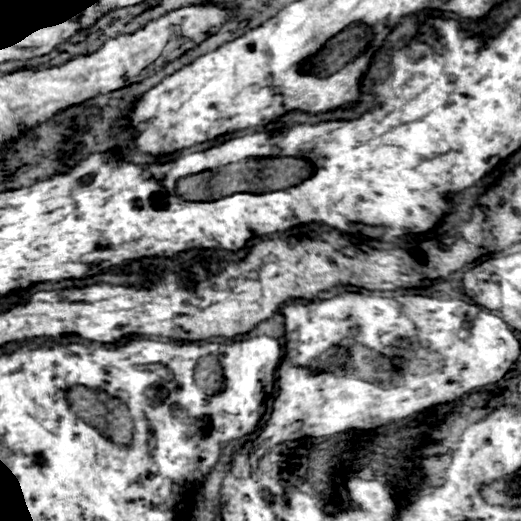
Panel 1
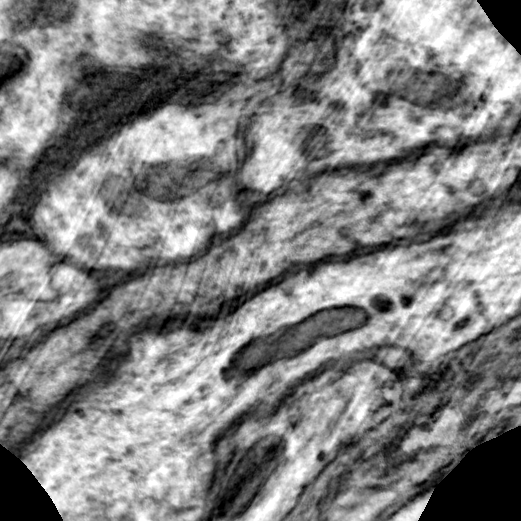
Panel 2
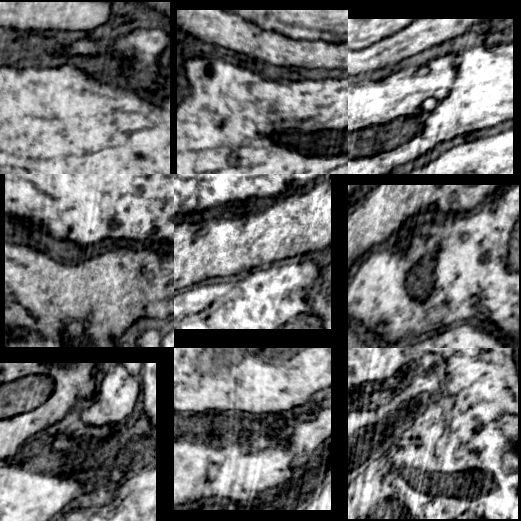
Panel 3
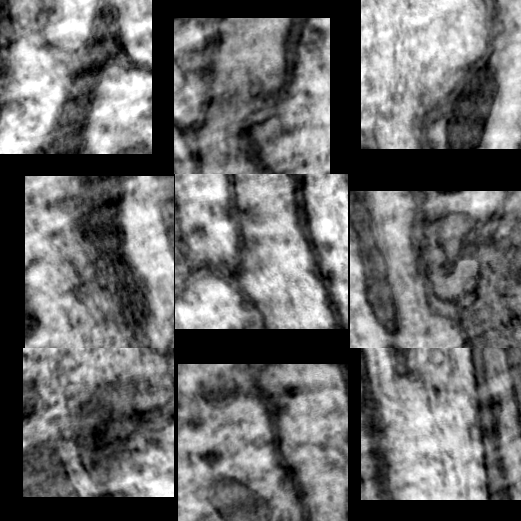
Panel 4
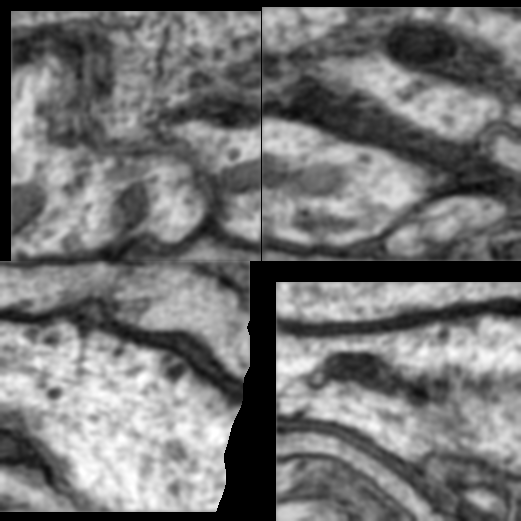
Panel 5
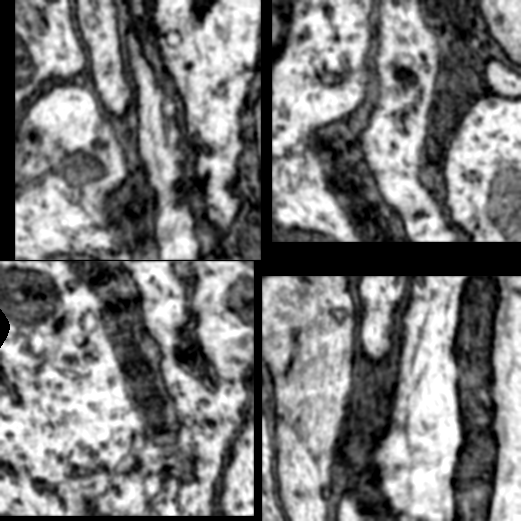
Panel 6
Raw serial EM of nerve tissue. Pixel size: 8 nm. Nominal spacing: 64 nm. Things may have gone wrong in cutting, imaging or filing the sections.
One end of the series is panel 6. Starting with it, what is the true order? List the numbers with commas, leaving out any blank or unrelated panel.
6, 3, 5, 4, 2, 1

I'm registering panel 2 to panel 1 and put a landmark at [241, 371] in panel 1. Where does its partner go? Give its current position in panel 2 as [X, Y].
[272, 153]

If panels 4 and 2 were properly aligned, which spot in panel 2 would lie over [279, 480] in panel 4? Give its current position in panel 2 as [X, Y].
[454, 138]

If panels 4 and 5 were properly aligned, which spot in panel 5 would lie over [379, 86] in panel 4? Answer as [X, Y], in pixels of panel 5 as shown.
[71, 380]

